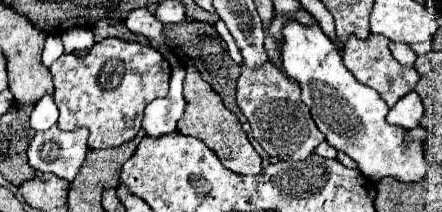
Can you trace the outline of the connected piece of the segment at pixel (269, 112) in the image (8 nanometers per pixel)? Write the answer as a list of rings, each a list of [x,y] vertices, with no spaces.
[[[270,61],[254,69],[242,63],[236,89],[236,101],[250,123],[252,137],[270,157],[278,157],[280,161],[300,161],[324,141],[324,135],[312,121],[308,107],[300,99],[300,87],[288,75],[280,73]]]

